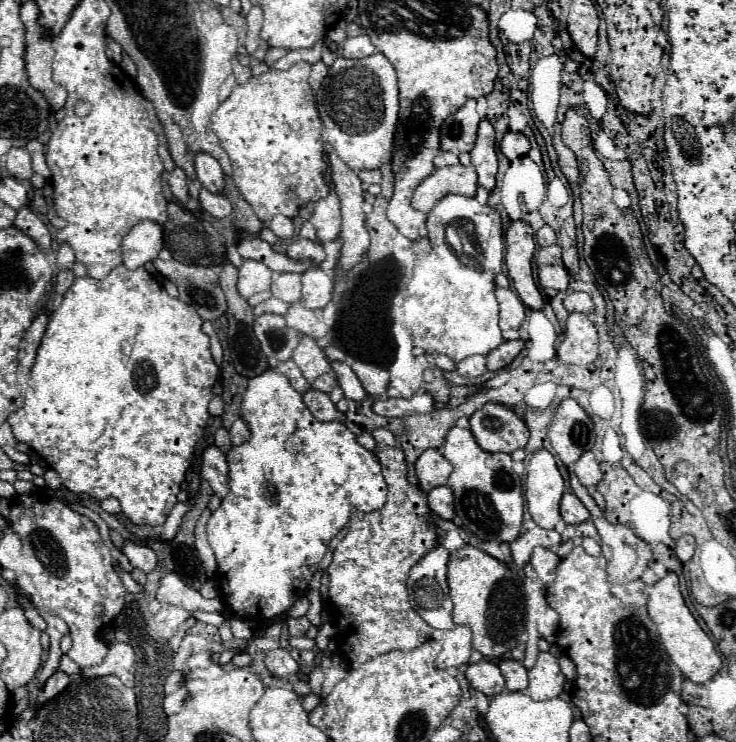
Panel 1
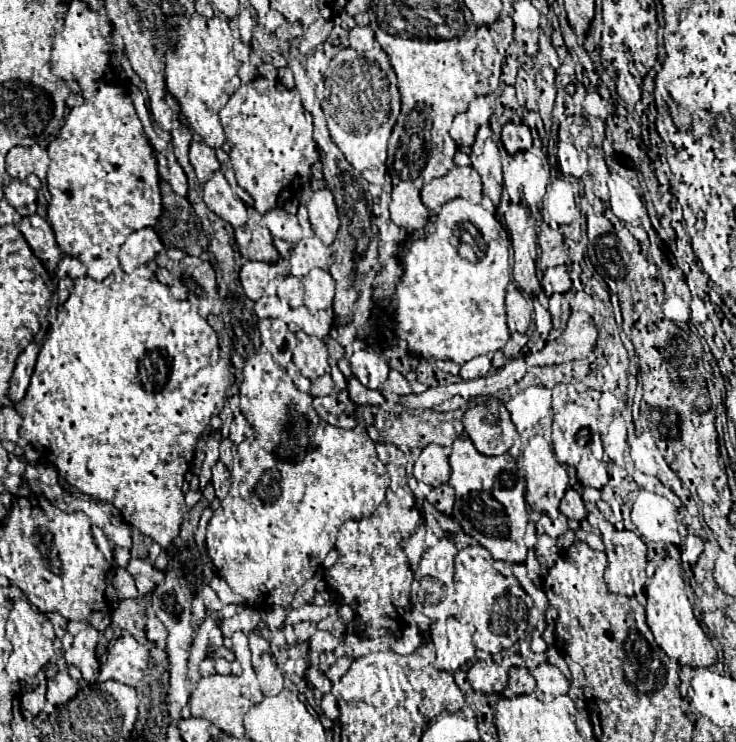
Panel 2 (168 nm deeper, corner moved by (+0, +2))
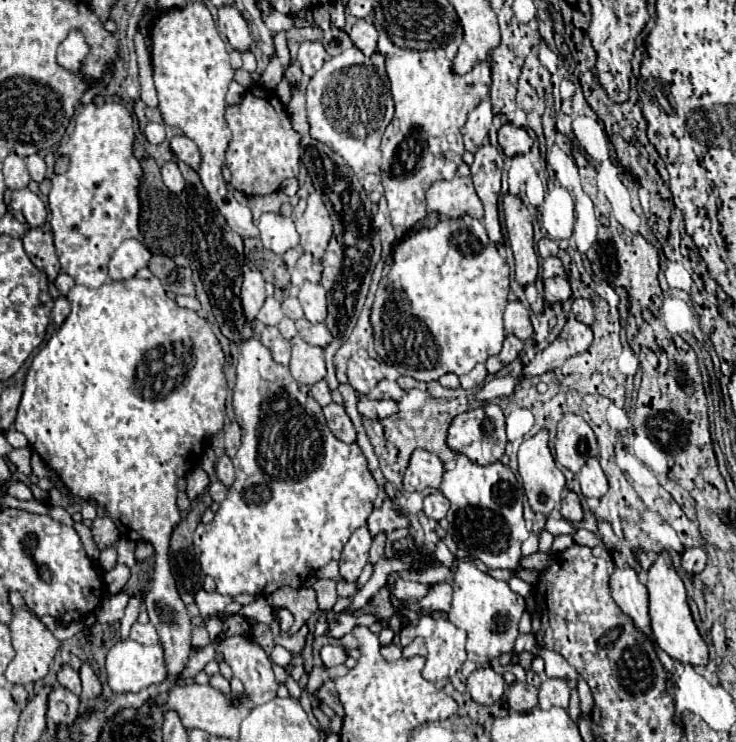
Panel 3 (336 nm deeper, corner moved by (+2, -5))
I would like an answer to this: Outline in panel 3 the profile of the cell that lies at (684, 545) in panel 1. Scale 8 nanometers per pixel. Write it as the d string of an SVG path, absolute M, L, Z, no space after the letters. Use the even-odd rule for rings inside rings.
M690 547L682 553L682 569L690 575L696 575L706 565L706 553L700 547Z

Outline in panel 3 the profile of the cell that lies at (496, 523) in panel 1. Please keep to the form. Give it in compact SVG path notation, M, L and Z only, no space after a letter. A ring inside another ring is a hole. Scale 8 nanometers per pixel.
M456 455L456 467L452 471L446 471L440 485L442 495L450 501L450 511L446 515L448 519L448 533L452 535L454 543L468 551L472 557L478 557L488 569L516 569L520 563L520 545L528 539L528 529L524 525L522 517L522 499L524 489L518 487L518 481L510 467L502 465L500 461L490 465L476 465L466 455Z

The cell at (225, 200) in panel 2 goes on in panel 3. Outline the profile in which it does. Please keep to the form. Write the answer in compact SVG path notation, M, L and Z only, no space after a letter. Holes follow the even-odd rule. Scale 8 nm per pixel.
M190 3L184 9L164 11L152 21L150 37L154 43L152 73L160 101L158 109L164 117L164 123L180 127L184 135L198 145L202 153L198 175L204 183L204 189L208 191L208 197L218 205L218 211L224 215L232 231L236 231L240 237L258 237L250 209L240 205L234 195L228 193L222 177L224 151L232 137L224 121L224 97L230 81L234 79L234 69L228 59L228 47L218 35L210 11L204 3Z

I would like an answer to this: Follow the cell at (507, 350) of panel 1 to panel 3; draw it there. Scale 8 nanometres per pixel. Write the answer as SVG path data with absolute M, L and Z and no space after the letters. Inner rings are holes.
M508 335L504 339L504 347L502 347L498 359L502 361L502 365L508 365L508 363L512 363L520 355L520 351L522 351L522 341L516 339L514 335Z

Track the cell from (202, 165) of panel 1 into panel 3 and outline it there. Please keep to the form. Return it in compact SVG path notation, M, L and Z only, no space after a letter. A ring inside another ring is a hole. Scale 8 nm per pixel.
M174 137L170 141L170 147L180 161L190 165L194 171L200 169L200 151L198 151L196 143L192 143L188 137Z

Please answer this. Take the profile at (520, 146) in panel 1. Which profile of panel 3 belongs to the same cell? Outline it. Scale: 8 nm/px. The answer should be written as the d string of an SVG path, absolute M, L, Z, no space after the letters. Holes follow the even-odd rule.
M502 125L498 131L498 143L506 157L514 157L518 153L528 153L532 147L532 139L526 133L526 129L514 127L514 125Z

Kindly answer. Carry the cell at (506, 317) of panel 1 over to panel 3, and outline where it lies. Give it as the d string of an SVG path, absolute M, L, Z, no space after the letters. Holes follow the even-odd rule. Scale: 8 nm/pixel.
M514 301L514 303L506 305L504 329L506 329L506 333L516 335L522 341L526 341L534 333L532 323L530 323L530 311L520 301Z

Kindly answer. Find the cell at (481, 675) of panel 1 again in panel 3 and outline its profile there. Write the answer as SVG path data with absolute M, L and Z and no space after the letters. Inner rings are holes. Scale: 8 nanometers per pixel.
M490 665L472 671L466 683L466 691L480 705L496 703L504 693L504 677L496 673Z

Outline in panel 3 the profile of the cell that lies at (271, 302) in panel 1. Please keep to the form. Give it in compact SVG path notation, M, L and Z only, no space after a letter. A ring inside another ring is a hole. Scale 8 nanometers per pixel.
M268 297L264 301L264 305L262 305L262 309L260 309L256 319L262 321L264 325L278 325L284 319L282 309L280 309L280 301L276 301L274 297Z

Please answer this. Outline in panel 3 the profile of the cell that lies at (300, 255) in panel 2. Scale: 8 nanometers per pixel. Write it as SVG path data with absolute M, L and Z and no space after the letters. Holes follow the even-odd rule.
M302 253L298 263L292 269L292 283L302 285L304 281L312 281L312 283L320 281L320 269L316 269L312 255L308 255L308 253Z

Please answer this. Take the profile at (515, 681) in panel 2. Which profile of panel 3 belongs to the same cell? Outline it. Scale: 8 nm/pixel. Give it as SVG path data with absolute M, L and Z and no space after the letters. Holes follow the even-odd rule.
M514 681L512 685L508 685L506 701L516 711L532 709L538 703L538 689L528 685L528 683L524 683L524 681Z

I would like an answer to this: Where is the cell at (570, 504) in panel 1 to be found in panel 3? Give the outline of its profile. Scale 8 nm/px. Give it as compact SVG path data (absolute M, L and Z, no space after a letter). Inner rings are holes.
M572 491L566 493L566 497L560 503L560 513L564 519L568 519L572 523L582 521L582 505L580 505L580 499L576 493L572 493Z

